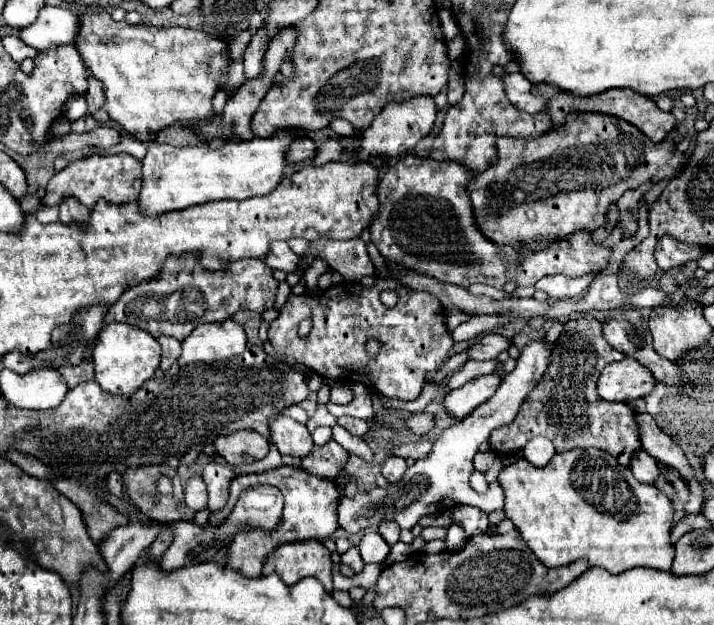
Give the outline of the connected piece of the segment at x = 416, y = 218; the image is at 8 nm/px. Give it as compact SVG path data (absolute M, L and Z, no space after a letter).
M401 155L397 163L383 173L381 185L377 189L381 207L369 231L371 231L371 241L377 245L381 255L393 261L393 265L397 265L399 269L417 271L421 275L429 275L439 281L461 285L461 287L483 283L483 285L503 289L507 281L515 281L519 287L525 287L525 285L535 285L541 277L547 277L547 275L583 277L587 273L601 273L607 269L611 259L611 247L605 247L603 243L593 243L589 231L571 233L563 239L549 243L545 249L537 249L531 253L527 251L525 255L513 251L511 245L497 245L495 241L487 239L483 231L477 227L473 207L471 207L471 197L467 193L467 187L475 175L477 175L475 171L451 159L437 163L431 157L423 159L417 155Z

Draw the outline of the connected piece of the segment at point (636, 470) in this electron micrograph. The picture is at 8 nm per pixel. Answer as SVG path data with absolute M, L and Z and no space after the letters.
M645 451L635 453L635 459L631 461L631 471L643 483L655 483L657 477L661 475L657 461L649 453L645 453Z

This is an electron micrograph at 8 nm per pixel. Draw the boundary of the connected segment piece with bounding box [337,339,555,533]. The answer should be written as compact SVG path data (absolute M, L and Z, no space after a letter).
M545 339L527 343L517 357L515 369L501 379L495 395L489 401L485 401L483 405L479 405L471 415L467 415L465 421L455 423L449 429L445 429L441 433L441 437L433 443L431 453L425 459L415 461L415 465L411 465L407 469L407 477L403 477L403 481L391 483L387 487L377 487L371 491L371 495L357 493L353 499L343 497L339 503L339 509L337 509L339 527L347 529L349 533L357 533L361 529L367 529L369 525L375 527L377 523L381 523L385 519L395 519L395 521L399 521L399 525L403 529L413 529L413 525L419 521L419 517L441 513L455 505L473 505L487 513L503 509L505 493L497 481L489 485L485 495L479 495L469 487L469 475L473 471L473 457L479 451L479 445L489 439L489 433L493 429L509 425L517 417L525 397L543 379L543 373L547 371L547 365L553 357L553 351L555 351L555 343L549 343Z

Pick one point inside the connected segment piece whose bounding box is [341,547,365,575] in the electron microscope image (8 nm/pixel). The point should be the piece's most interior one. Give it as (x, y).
(352, 558)

